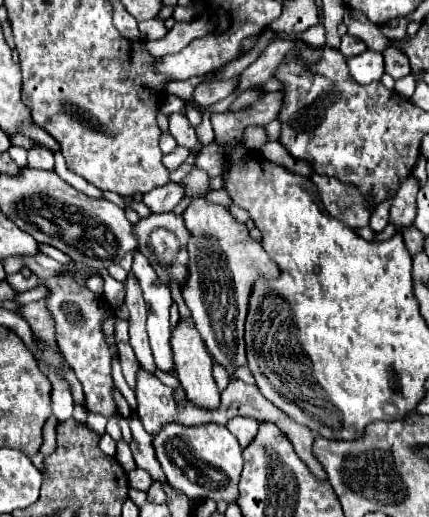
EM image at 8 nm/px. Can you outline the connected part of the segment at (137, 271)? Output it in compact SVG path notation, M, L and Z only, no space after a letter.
M134 251L134 263L132 271L140 281L140 287L144 291L146 307L148 307L148 337L150 347L156 359L156 365L160 371L172 375L174 373L174 361L172 361L172 349L170 349L170 289L166 283L160 281L158 273L154 271L150 259L142 255L140 251Z

